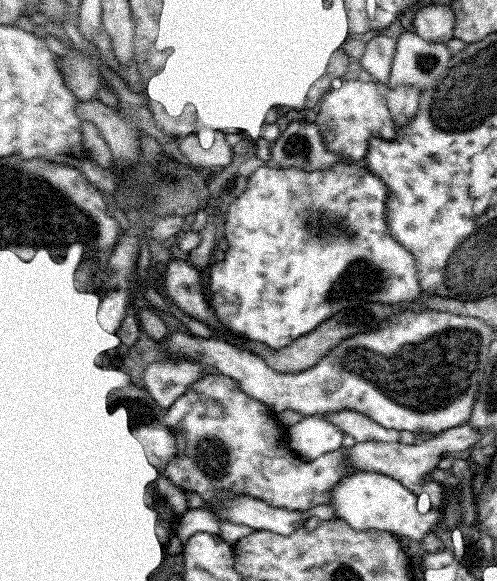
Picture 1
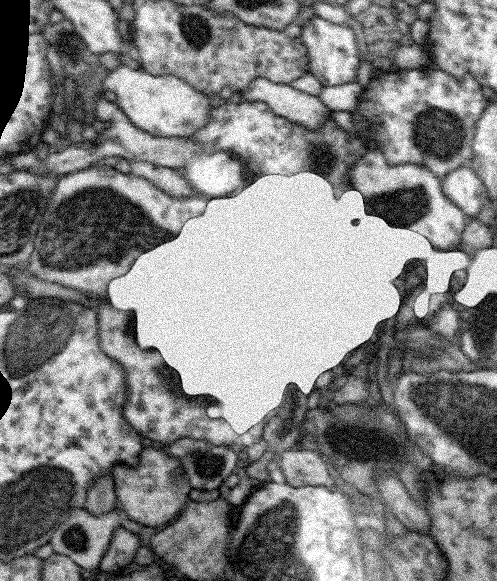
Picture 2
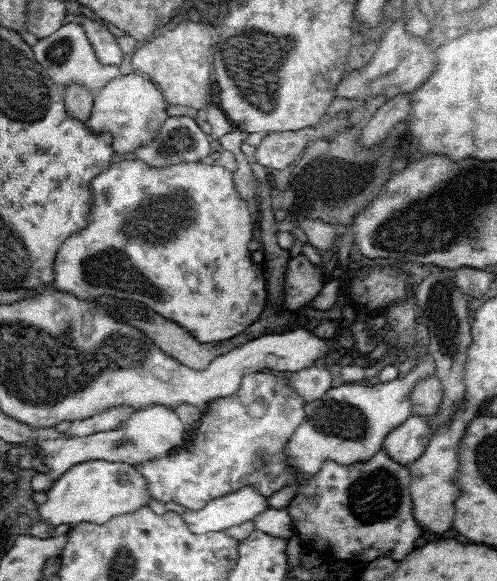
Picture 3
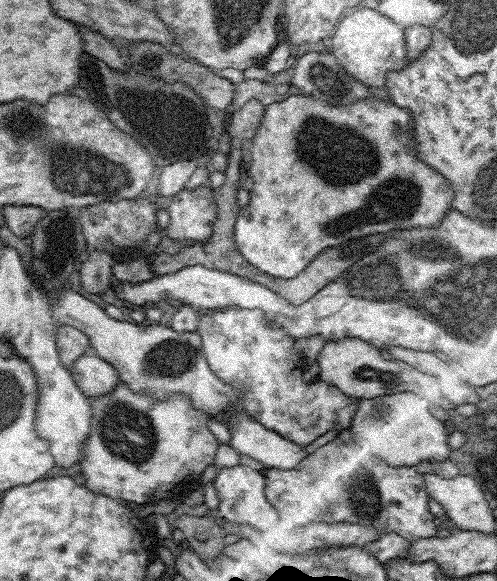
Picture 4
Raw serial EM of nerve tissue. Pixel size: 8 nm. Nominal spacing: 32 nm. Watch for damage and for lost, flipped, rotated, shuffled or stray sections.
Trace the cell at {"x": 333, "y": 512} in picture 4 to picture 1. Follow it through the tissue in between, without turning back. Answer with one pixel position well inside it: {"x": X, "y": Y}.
{"x": 335, "y": 566}

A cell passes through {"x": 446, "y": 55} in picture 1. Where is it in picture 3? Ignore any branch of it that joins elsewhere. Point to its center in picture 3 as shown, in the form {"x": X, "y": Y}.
{"x": 68, "y": 57}

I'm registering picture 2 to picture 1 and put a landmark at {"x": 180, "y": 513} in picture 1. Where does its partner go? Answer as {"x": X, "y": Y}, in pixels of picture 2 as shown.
{"x": 357, "y": 108}

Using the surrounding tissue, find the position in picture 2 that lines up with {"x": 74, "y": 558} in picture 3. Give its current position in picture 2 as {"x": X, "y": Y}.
{"x": 147, "y": 39}

